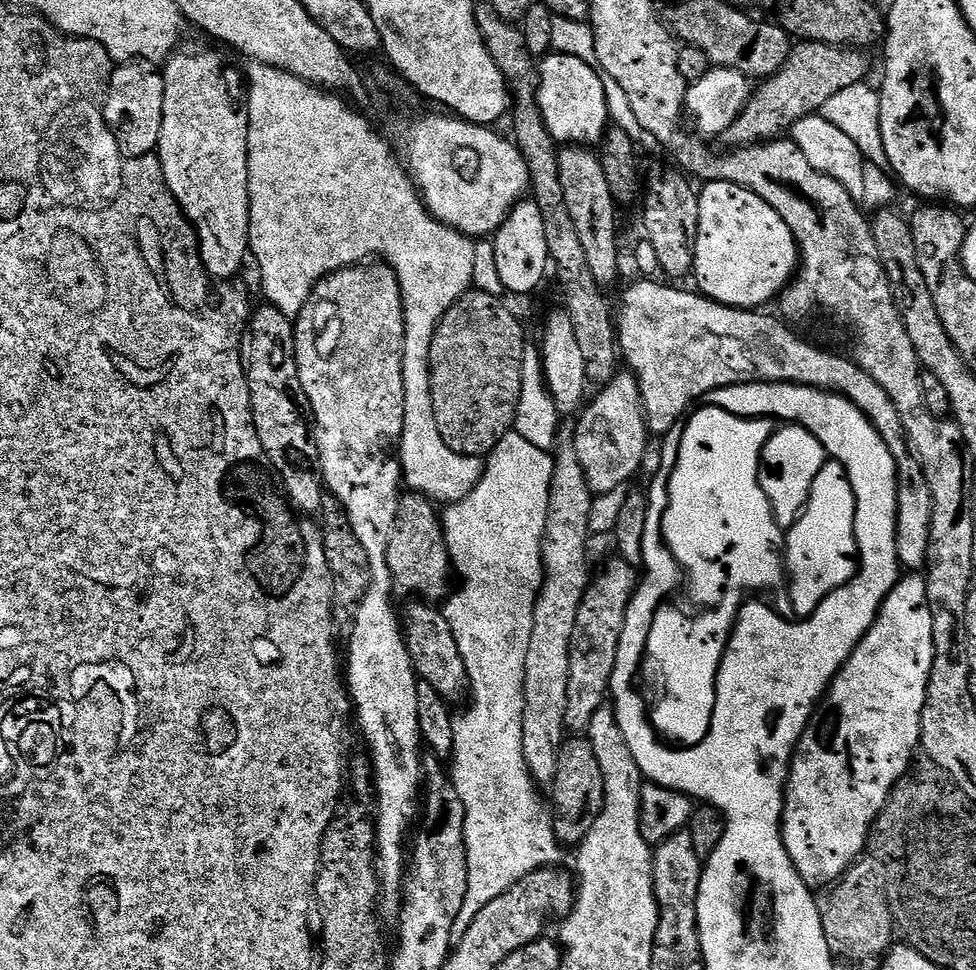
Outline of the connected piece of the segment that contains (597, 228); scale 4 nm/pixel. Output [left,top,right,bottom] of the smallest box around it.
[558,146,620,286]

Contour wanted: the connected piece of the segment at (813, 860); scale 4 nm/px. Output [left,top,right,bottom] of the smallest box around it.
[782,574,934,890]

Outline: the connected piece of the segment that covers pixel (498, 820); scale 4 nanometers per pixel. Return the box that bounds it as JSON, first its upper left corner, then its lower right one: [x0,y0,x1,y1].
[442,430,562,941]

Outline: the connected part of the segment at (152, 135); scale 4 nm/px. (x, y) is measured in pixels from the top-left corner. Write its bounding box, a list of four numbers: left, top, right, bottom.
[102,60,164,160]

